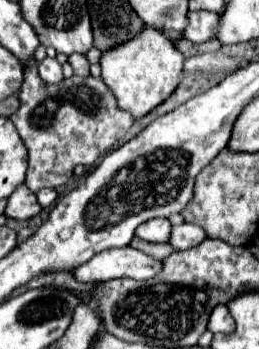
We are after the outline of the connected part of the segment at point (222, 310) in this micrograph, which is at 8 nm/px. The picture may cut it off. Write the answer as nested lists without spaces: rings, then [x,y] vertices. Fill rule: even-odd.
[[[217,305],[209,317],[209,325],[207,329],[211,333],[231,333],[235,327],[233,317],[229,315],[229,309],[225,305]]]

